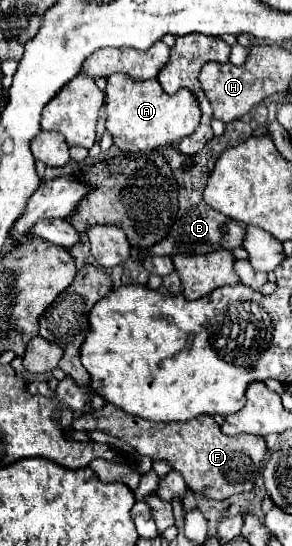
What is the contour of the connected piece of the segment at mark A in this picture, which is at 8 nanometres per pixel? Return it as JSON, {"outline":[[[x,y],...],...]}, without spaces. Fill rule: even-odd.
{"outline":[[[111,74],[107,78],[105,108],[107,130],[111,132],[113,142],[127,152],[145,152],[171,146],[173,142],[193,134],[201,118],[199,104],[187,88],[181,88],[175,94],[165,94],[155,78],[133,82],[125,74]]]}

